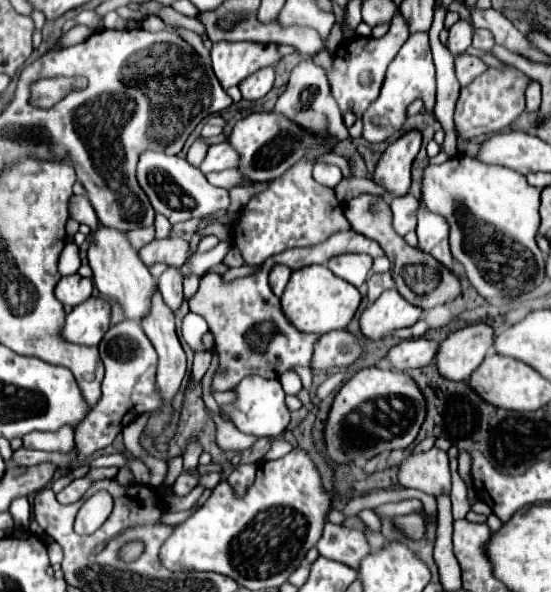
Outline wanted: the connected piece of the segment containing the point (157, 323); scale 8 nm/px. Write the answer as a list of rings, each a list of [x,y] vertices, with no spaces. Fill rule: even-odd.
[[[158,290],[152,294],[150,312],[140,324],[158,352],[160,360],[158,360],[156,380],[158,380],[158,388],[164,398],[164,404],[170,404],[186,374],[186,354],[174,330],[174,314],[164,304]]]

